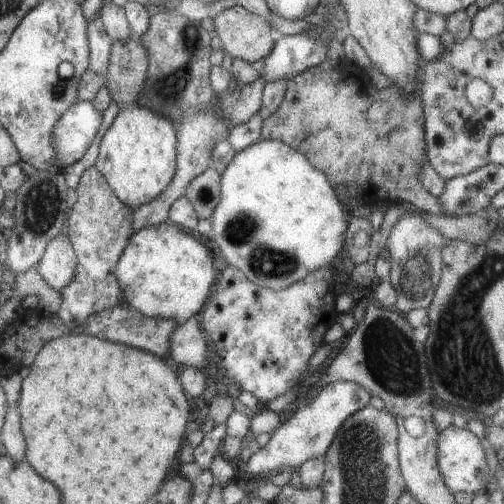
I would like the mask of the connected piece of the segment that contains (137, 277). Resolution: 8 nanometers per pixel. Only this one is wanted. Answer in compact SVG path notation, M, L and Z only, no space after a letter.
M170 221L134 232L119 259L115 274L125 304L145 316L173 319L180 325L186 323L190 316L204 310L207 299L212 294L212 282L216 280L216 270L208 245L192 234L186 234Z

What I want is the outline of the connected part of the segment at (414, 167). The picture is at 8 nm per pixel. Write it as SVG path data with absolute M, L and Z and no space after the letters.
M329 59L287 82L285 98L274 115L263 120L261 139L275 139L301 153L317 170L327 175L332 187L345 184L359 204L409 203L430 215L446 215L436 206L419 179L423 163L428 159L425 134L425 111L421 94L404 97L394 85L378 90L366 71L358 70L349 61L333 65Z

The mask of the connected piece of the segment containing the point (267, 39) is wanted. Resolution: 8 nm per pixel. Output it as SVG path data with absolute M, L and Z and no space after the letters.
M235 5L218 14L213 20L213 35L220 37L222 50L233 58L254 64L271 54L277 36L264 18Z

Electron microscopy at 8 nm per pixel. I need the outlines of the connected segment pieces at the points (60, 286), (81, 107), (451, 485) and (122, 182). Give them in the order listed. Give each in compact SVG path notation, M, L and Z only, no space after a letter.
M60 234L47 245L36 270L53 290L60 292L72 282L76 268L74 248L68 236Z
M77 101L56 124L53 133L53 146L57 151L59 169L80 161L94 141L103 114L91 101Z
M451 425L438 434L437 464L446 487L454 492L484 493L493 487L496 474L490 474L486 452L478 436L467 428L462 429Z
M139 104L121 108L104 134L95 168L132 212L155 200L170 185L177 170L177 134L170 119Z

